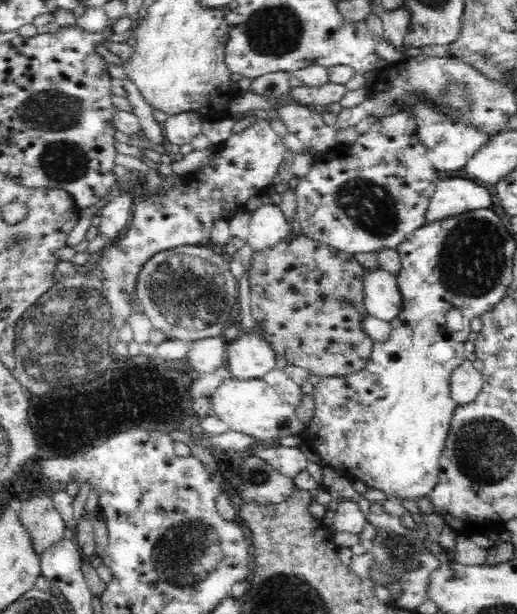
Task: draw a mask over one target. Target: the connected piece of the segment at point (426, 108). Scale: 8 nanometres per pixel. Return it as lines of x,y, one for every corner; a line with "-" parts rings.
422,103
418,104
413,111
413,115
417,120
418,138
422,140
424,148
426,148
426,158
432,162
436,168
436,174
440,174
441,178
448,178
461,174
464,165
484,143
494,138
497,133
488,133
476,127
476,125
465,125
464,123
455,123
451,119
446,118
434,104

